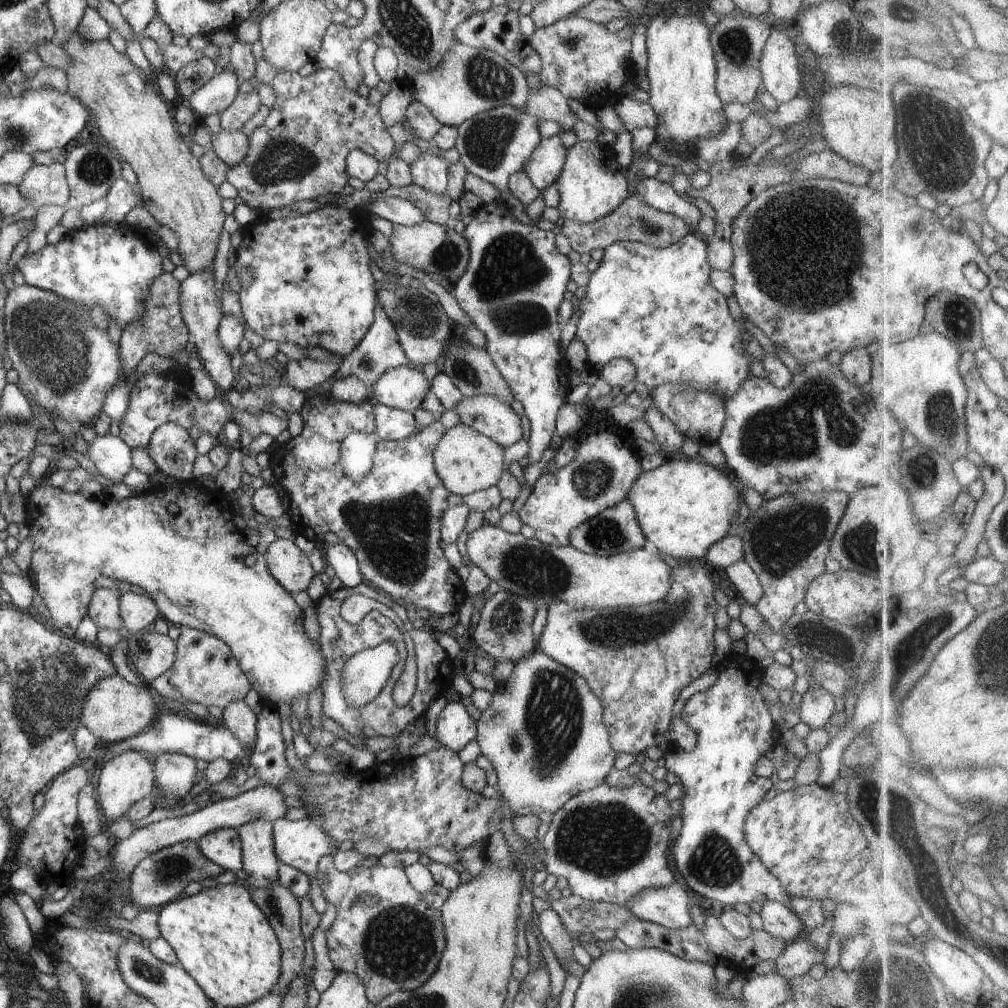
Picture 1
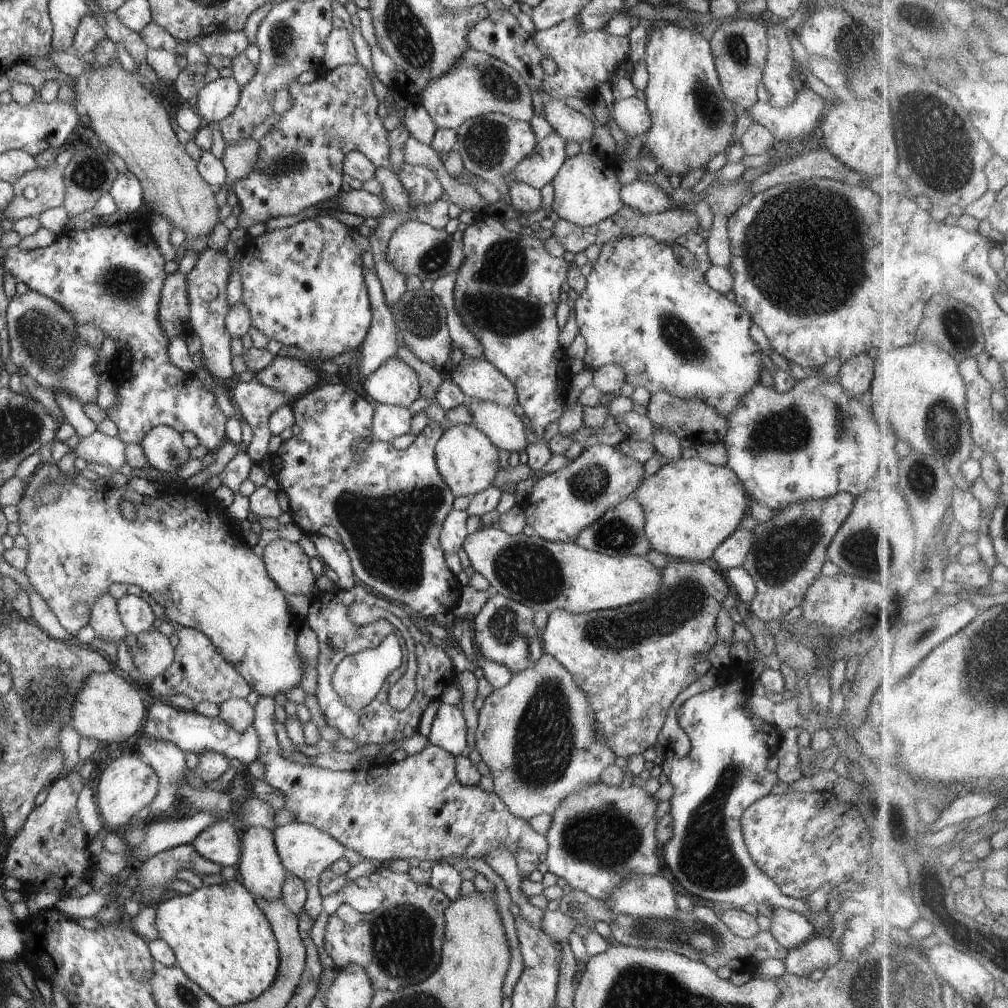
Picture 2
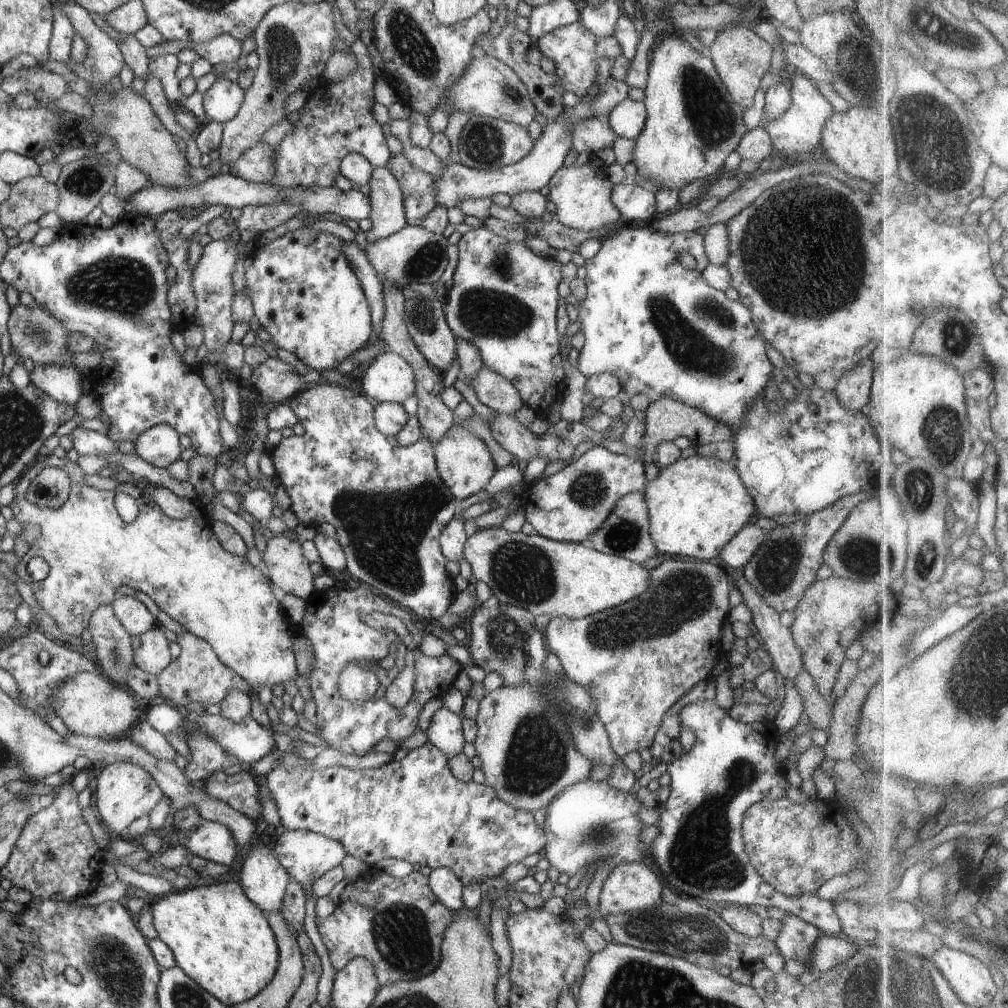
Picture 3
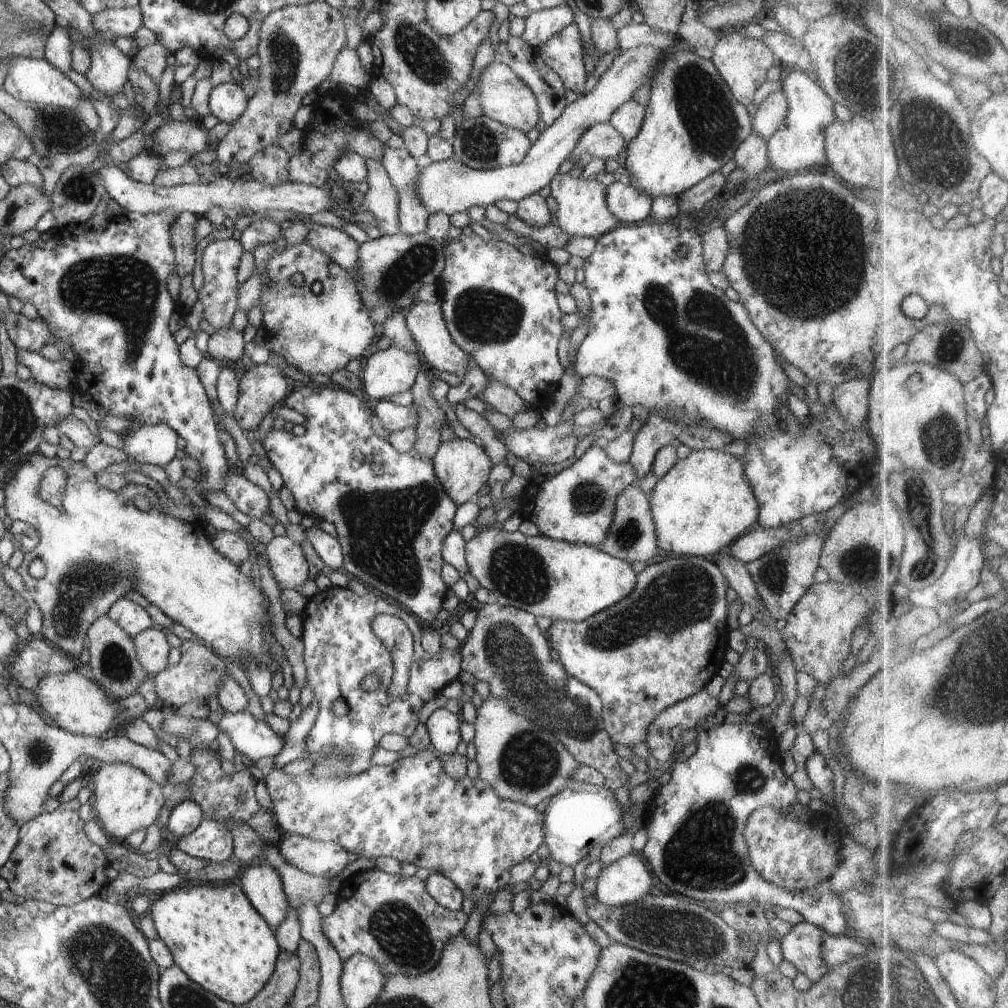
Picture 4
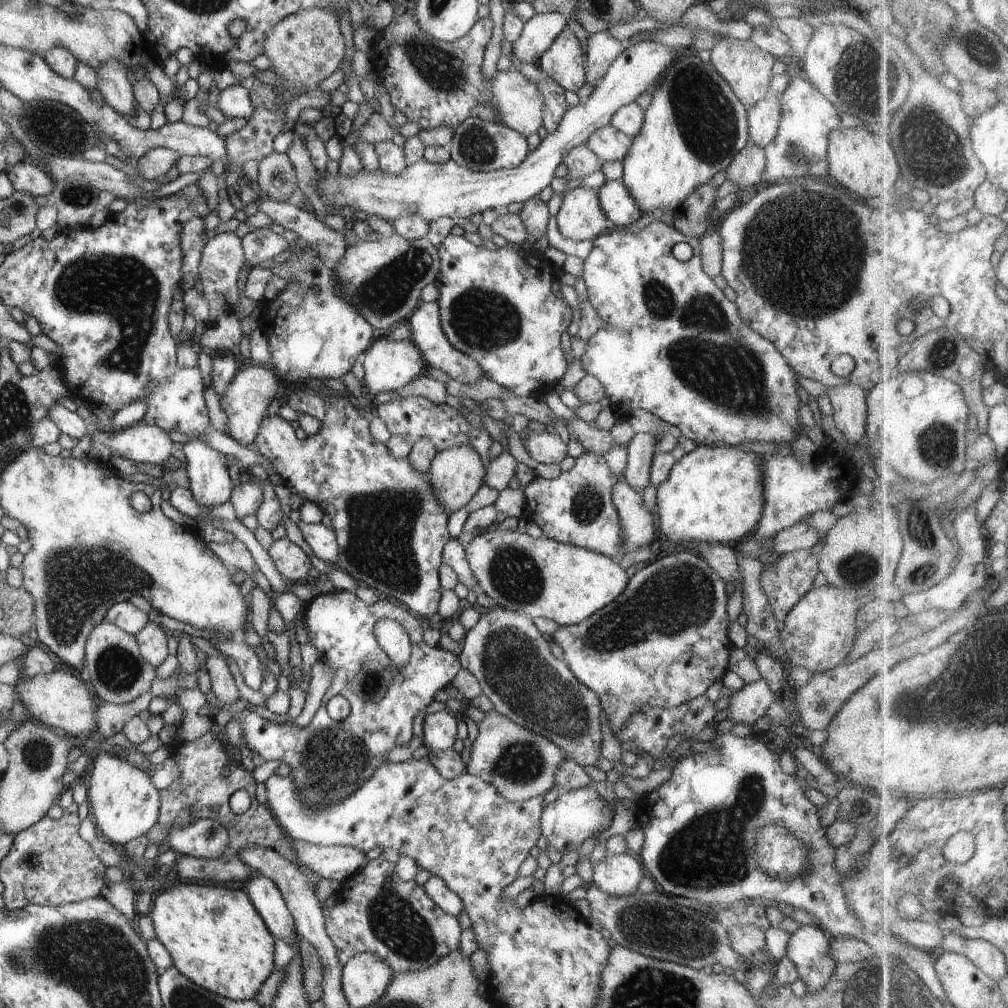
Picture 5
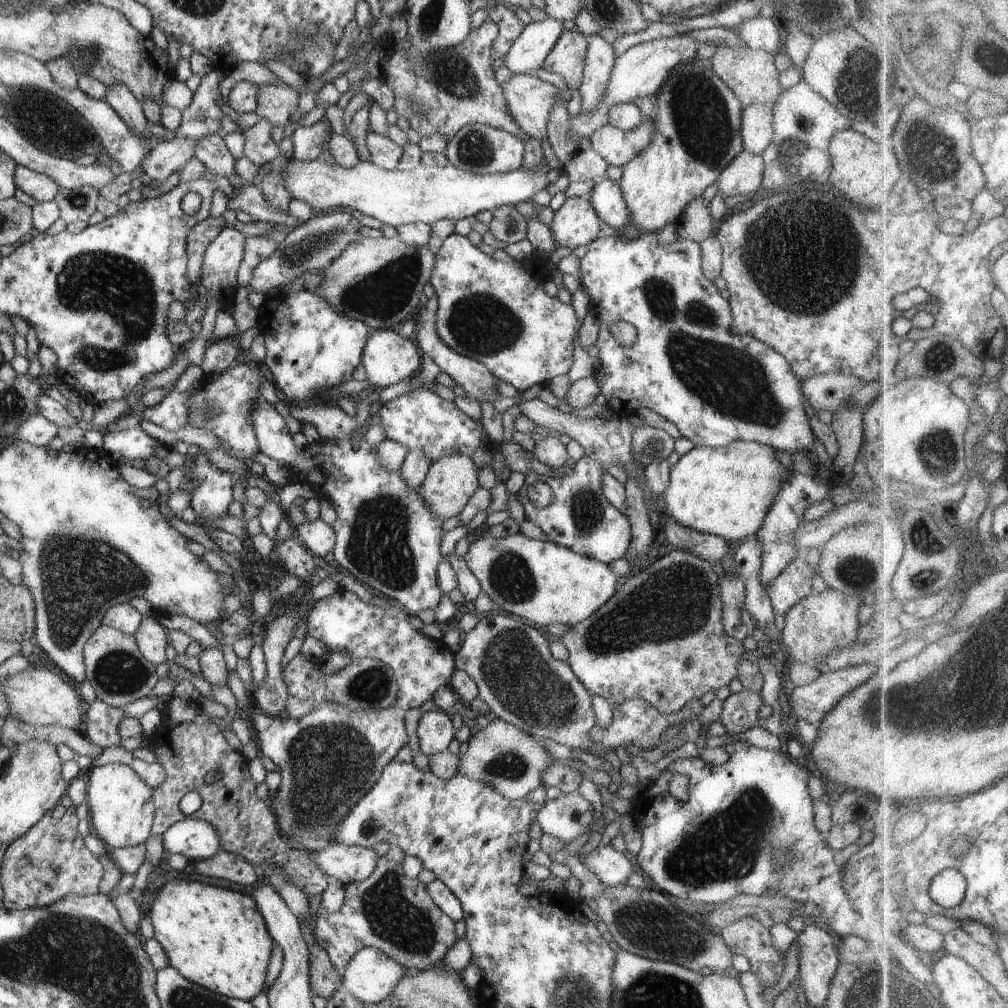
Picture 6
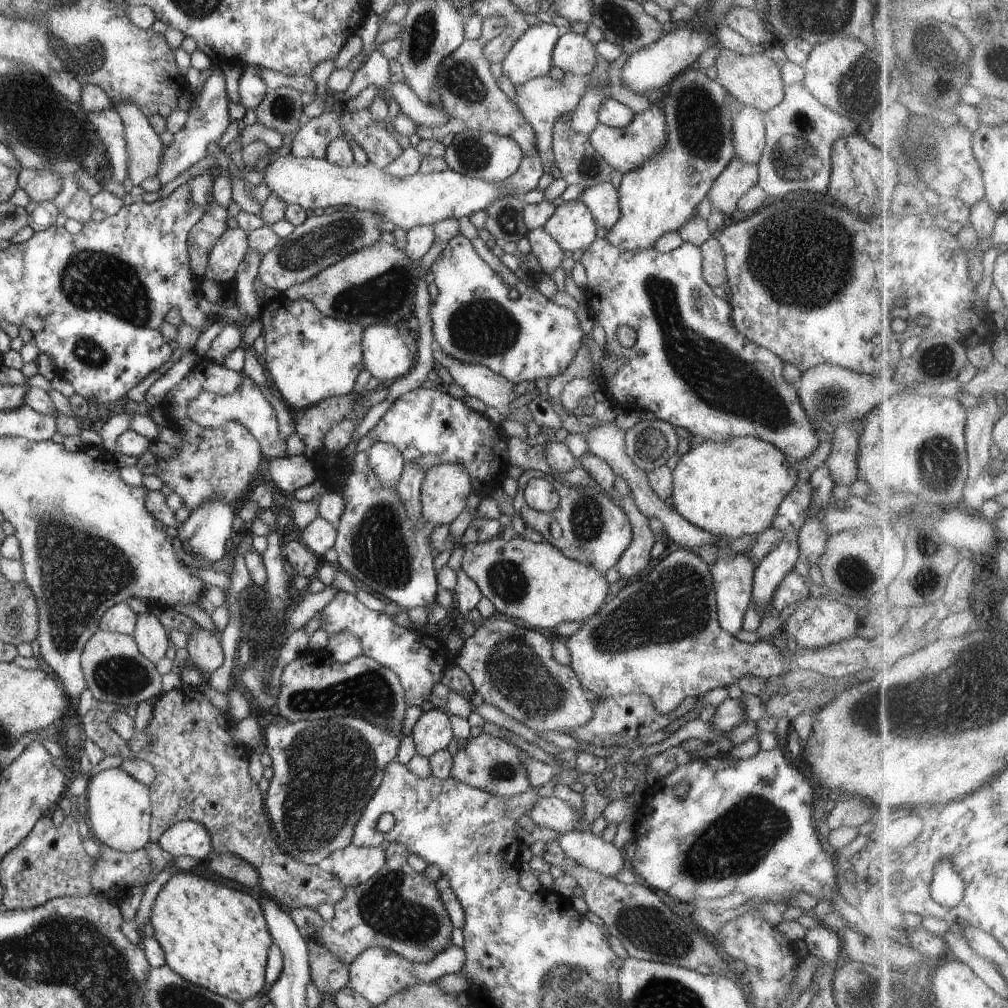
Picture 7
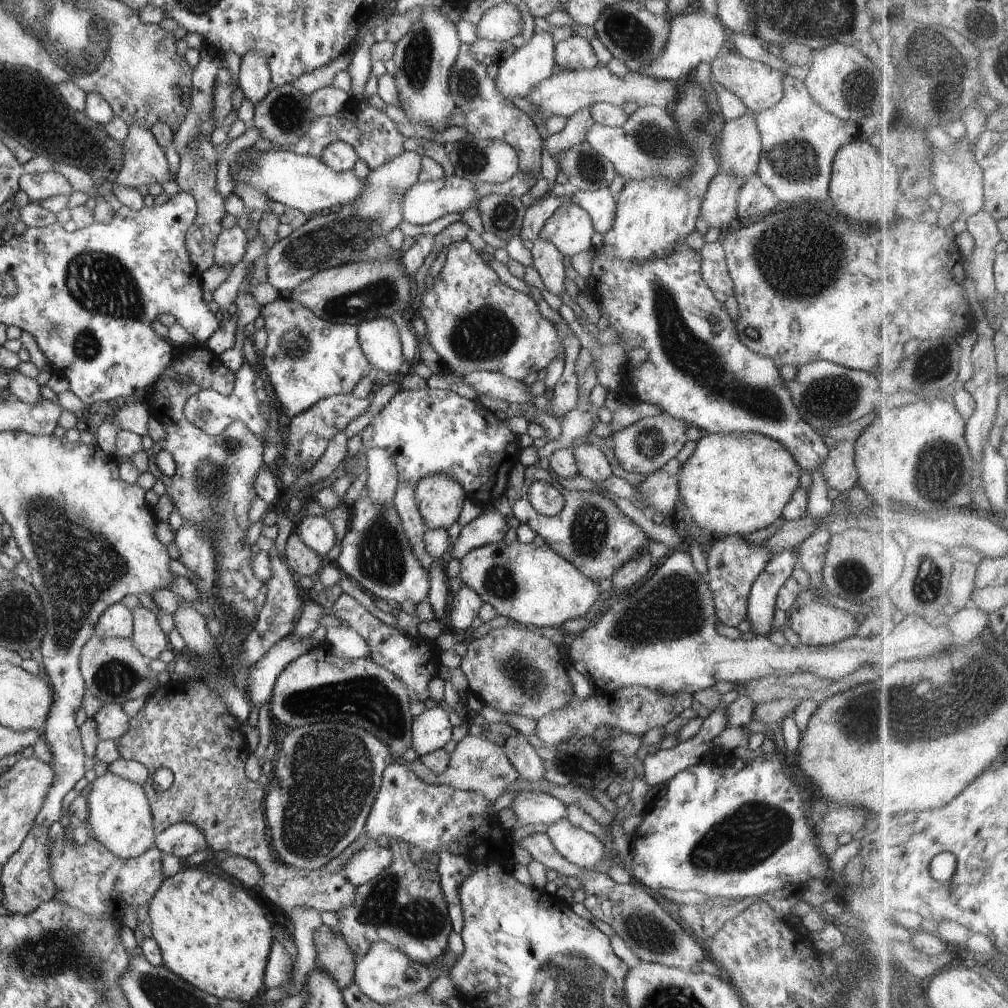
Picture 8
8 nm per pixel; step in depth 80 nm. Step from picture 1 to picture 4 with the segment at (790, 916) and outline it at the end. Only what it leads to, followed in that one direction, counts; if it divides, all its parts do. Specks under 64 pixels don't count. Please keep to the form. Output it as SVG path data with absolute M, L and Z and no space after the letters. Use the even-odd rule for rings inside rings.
M804 920L793 925L791 931L781 940L784 960L791 962L798 972L809 978L812 985L830 970L822 956L824 935L821 928Z

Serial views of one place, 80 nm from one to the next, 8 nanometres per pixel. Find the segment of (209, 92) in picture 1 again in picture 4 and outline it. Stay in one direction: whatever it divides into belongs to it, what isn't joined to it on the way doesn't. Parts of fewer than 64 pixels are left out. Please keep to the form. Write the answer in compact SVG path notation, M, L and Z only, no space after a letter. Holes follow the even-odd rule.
M233 80L222 83L211 91L209 104L212 115L232 124L245 113L248 99L244 89Z

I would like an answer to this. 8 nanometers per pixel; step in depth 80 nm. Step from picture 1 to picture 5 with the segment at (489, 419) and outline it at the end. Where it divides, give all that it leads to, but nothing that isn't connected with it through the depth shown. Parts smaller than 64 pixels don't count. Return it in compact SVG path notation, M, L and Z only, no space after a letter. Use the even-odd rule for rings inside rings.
M548 431L542 434L534 432L532 436L527 436L524 446L537 464L560 464L568 452L567 444L560 439L559 435Z

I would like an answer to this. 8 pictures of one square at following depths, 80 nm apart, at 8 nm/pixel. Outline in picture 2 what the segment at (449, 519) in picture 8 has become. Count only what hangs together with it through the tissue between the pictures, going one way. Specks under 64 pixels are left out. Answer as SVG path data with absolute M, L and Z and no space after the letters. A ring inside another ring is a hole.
M458 424L444 431L435 447L435 462L454 497L470 497L487 490L500 472L498 448L478 428L466 424Z

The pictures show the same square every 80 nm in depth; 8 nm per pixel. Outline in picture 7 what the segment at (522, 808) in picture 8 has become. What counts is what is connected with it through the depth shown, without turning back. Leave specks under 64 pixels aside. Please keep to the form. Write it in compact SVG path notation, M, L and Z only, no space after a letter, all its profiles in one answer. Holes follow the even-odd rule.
M552 796L542 798L540 802L532 806L529 815L537 828L542 827L557 834L566 834L566 832L576 830L574 824L578 819L577 810L560 798Z

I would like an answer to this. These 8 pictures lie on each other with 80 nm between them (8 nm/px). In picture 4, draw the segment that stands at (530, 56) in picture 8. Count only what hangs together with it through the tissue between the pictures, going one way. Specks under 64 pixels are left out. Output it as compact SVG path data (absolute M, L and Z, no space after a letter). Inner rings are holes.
M572 4L542 9L532 12L525 19L525 29L521 38L530 49L538 49L540 45L572 23Z

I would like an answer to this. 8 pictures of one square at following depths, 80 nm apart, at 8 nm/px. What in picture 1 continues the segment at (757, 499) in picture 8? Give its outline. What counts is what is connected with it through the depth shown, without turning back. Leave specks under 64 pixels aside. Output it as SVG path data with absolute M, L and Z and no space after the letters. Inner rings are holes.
M679 456L666 457L662 466L642 472L626 500L634 506L642 534L651 548L675 559L703 562L706 550L728 535L739 512L740 495L740 484L732 482L722 470Z

